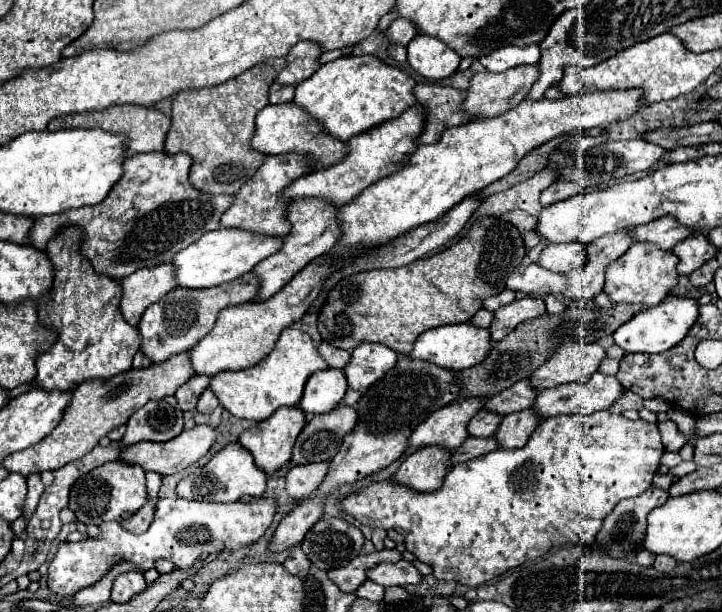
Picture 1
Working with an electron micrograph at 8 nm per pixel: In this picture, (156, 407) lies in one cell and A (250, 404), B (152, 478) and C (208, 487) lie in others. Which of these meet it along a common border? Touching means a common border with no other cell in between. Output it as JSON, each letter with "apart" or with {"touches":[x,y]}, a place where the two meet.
{"A":"apart","B":"apart","C":"apart"}

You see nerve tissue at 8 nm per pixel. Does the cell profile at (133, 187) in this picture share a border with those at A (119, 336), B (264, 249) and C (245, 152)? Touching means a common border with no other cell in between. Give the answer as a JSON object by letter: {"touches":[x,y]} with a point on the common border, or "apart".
{"A":{"touches":[80,252]},"B":{"touches":[193,241]},"C":{"touches":[188,175]}}

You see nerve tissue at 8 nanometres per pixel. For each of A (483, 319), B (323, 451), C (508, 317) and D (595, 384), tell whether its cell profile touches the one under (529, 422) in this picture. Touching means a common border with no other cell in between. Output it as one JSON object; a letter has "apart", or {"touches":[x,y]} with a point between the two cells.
{"A":"apart","B":"apart","C":"apart","D":{"touches":[535,413]}}

